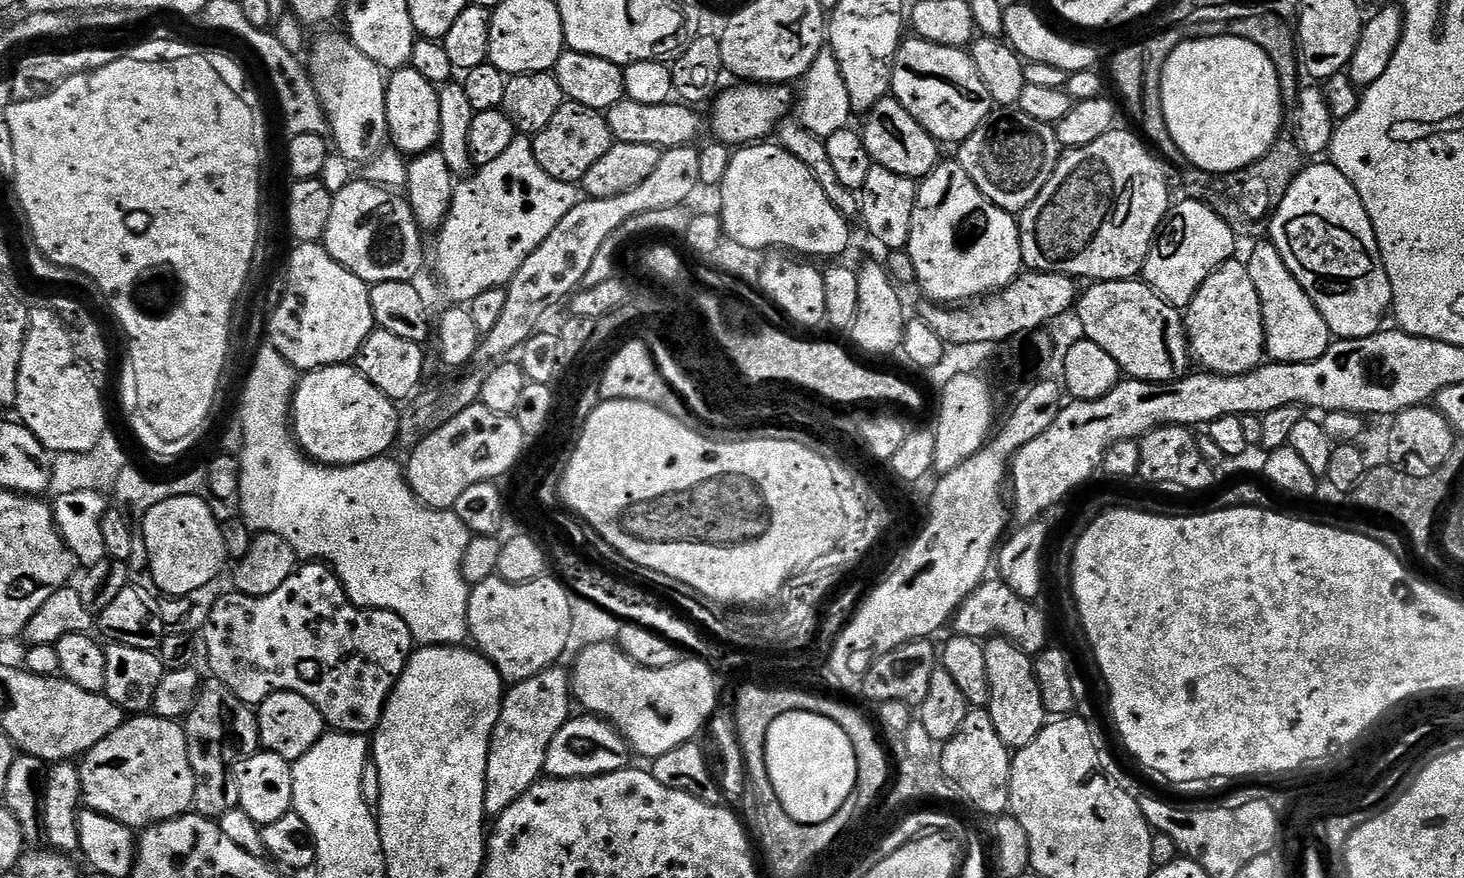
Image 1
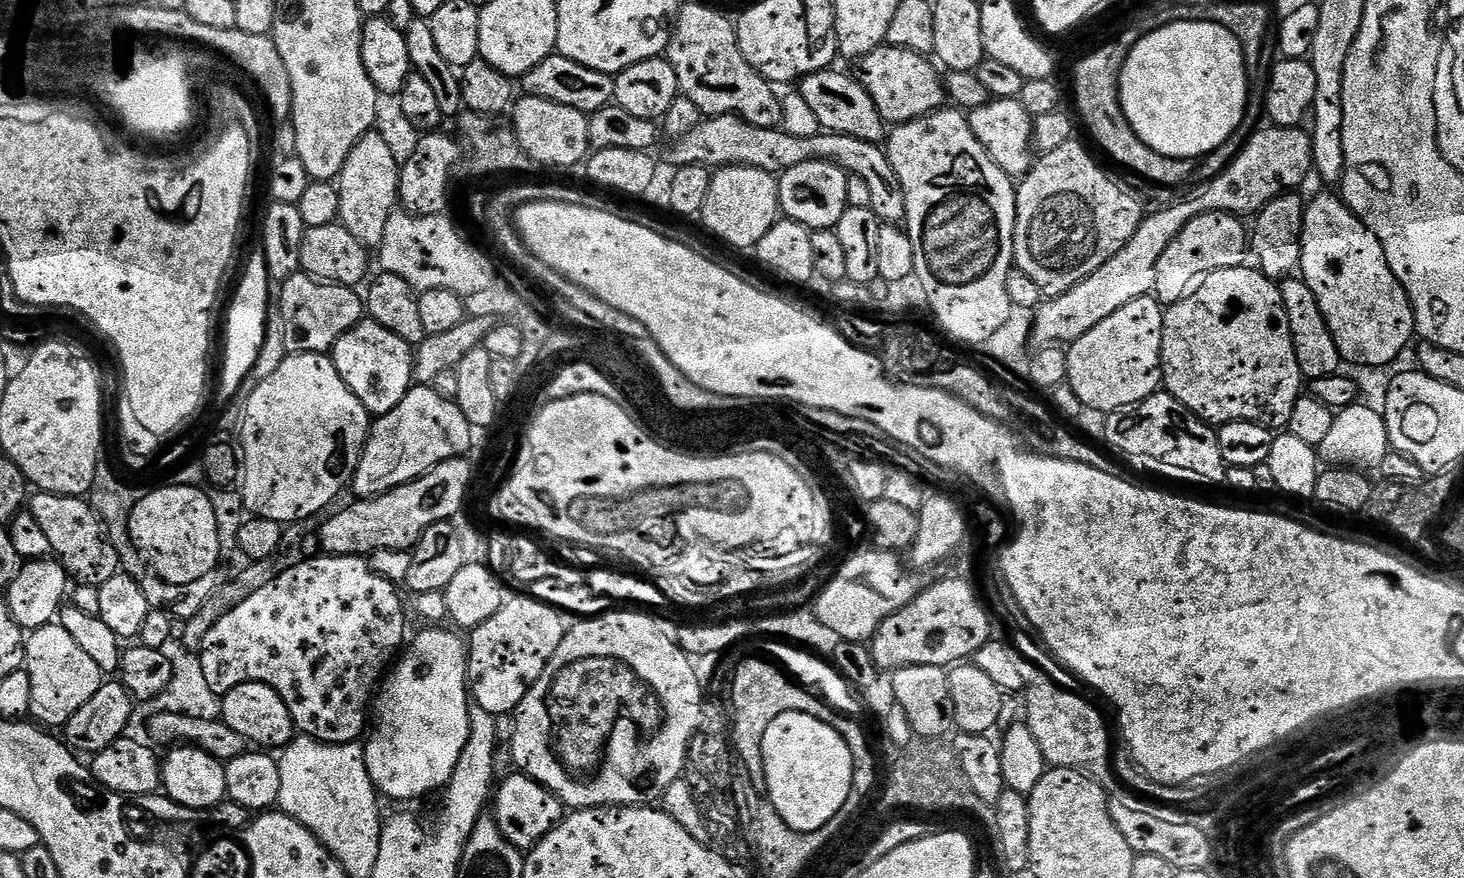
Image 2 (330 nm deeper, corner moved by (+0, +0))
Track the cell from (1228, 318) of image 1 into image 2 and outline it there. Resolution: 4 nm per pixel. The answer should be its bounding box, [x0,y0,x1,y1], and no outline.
[1160,267,1302,426]

